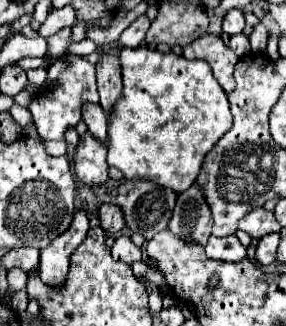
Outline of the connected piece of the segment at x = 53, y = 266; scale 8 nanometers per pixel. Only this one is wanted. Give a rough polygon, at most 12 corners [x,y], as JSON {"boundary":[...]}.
{"boundary":[[75,209],[69,229],[41,251],[39,277],[63,285],[73,251],[85,241],[89,217]]}

